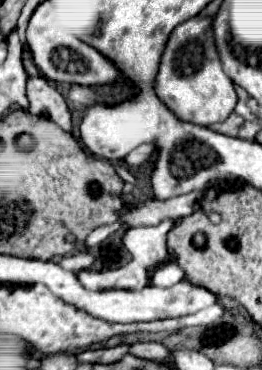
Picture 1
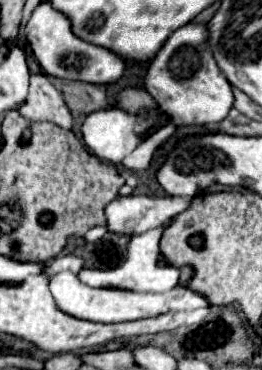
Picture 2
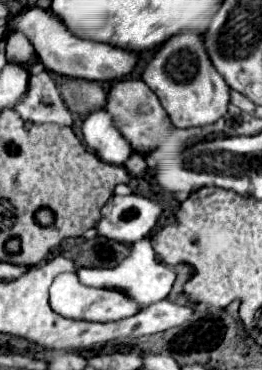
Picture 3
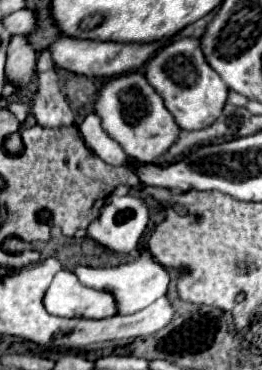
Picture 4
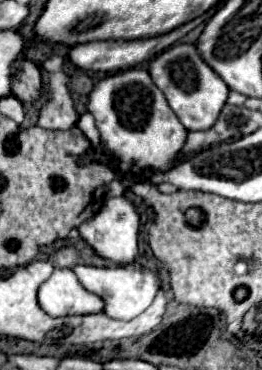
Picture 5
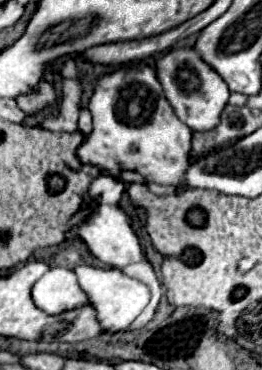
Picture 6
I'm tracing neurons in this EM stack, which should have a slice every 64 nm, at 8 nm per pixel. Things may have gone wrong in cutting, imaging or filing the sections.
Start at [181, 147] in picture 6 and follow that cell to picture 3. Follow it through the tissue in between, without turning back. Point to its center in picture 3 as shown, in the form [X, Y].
[143, 121]

